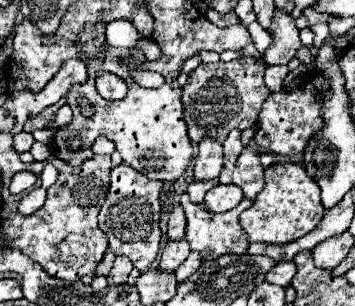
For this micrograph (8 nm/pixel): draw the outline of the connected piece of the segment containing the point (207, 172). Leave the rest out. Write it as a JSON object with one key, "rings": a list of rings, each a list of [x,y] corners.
{"rings":[[[214,139],[200,141],[200,153],[194,163],[194,179],[208,181],[220,175],[222,171],[222,145]]]}

